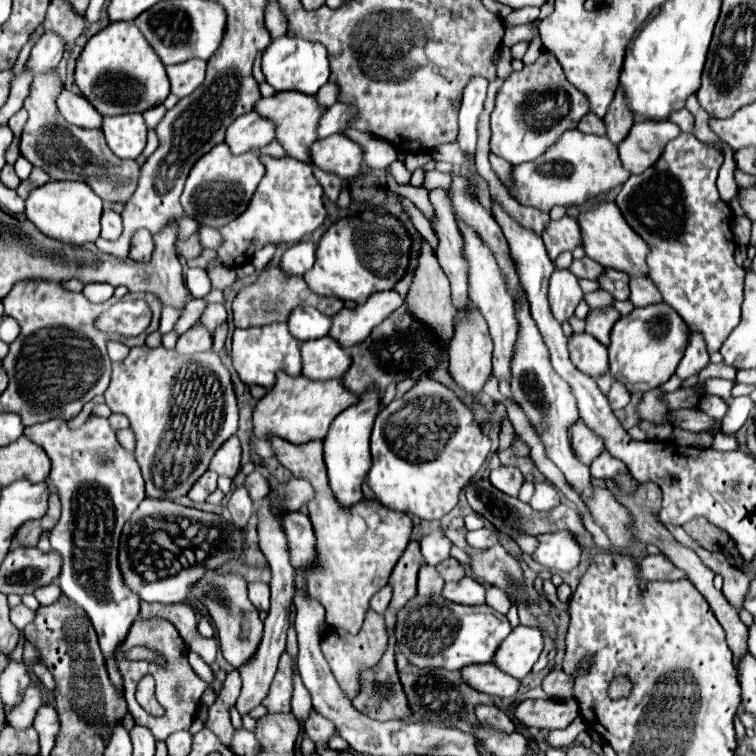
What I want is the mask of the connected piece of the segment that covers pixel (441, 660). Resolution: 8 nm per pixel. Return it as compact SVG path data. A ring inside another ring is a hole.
M415 596L399 612L395 624L395 644L417 668L461 670L471 664L491 662L499 644L511 632L507 616L495 612L487 604L463 606L443 596Z

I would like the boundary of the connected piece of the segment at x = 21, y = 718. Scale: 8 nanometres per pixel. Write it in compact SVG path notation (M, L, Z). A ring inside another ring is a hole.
M31 682L29 688L25 690L23 700L9 714L11 726L17 726L17 728L19 726L31 726L41 704L43 704L43 694L41 694L41 688L39 688L39 682Z

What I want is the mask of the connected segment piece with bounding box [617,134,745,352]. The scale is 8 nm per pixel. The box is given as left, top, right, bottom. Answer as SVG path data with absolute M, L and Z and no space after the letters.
M693 134L689 138L675 138L665 146L663 156L659 156L659 160L643 174L631 176L617 196L617 206L623 212L629 226L651 244L651 252L647 256L649 278L661 290L663 302L675 308L691 330L703 332L709 352L719 350L725 338L731 334L731 330L739 324L745 280L745 270L739 268L733 258L735 252L731 234L733 212L719 198L715 186L721 164L723 152L705 146Z

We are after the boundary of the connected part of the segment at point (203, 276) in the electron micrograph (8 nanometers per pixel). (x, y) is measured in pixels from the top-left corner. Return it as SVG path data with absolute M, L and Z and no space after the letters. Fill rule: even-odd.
M191 268L191 276L187 280L191 286L191 294L195 298L203 298L211 290L211 282L207 278L207 272L201 268Z

